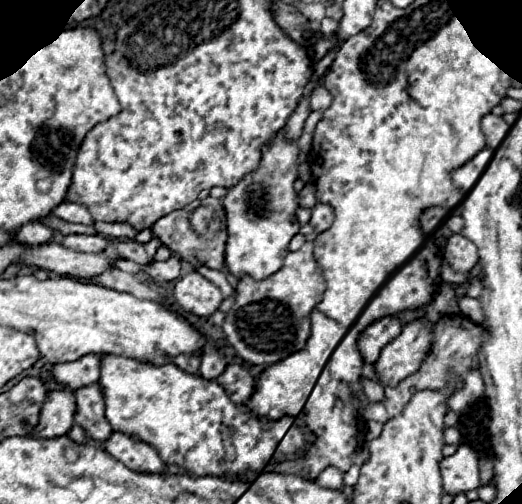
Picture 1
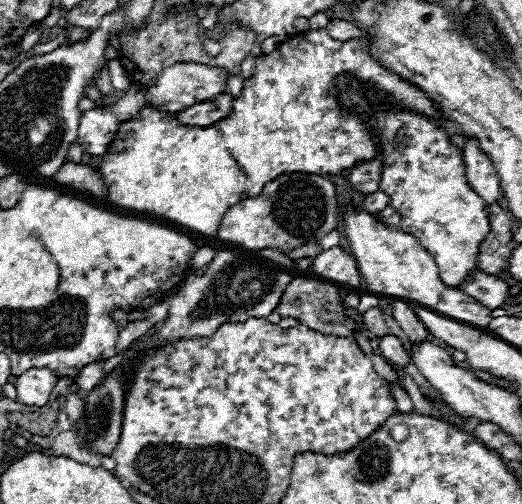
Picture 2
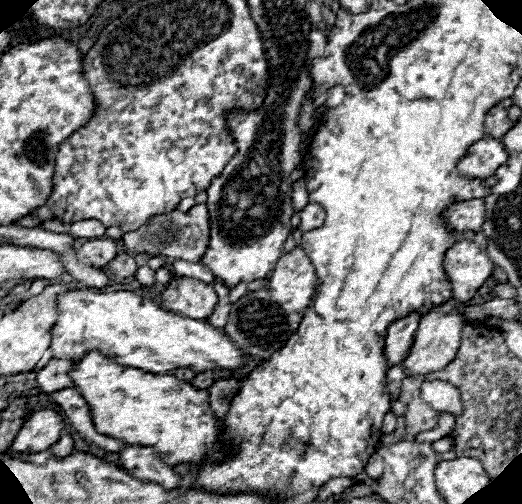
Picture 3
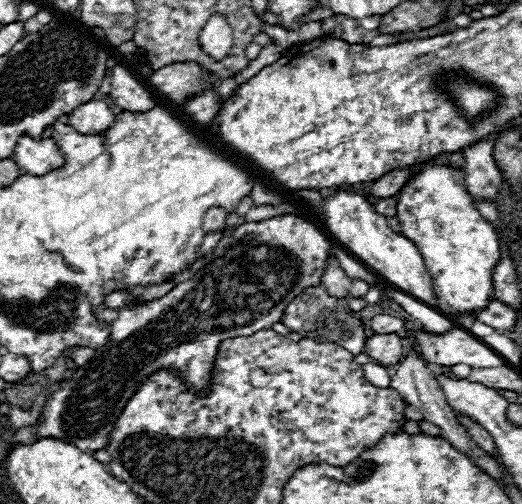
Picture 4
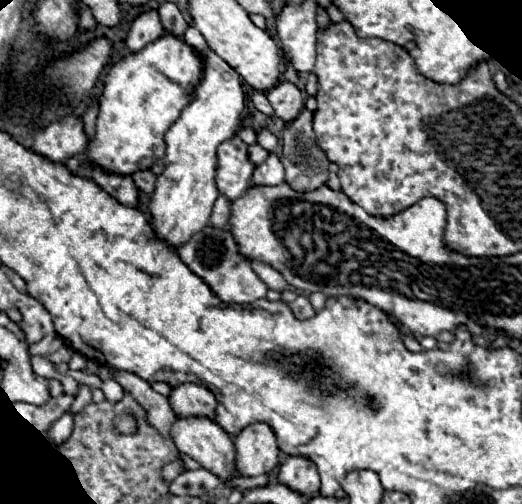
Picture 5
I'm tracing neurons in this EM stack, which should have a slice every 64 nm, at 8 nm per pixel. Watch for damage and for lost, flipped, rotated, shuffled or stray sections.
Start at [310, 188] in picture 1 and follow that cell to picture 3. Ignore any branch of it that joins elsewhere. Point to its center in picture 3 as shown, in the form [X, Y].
[299, 198]

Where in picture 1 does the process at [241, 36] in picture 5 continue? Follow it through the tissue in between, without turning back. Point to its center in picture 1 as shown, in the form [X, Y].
[2, 353]

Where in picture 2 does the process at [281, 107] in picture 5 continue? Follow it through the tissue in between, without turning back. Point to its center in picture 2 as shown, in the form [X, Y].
[391, 347]

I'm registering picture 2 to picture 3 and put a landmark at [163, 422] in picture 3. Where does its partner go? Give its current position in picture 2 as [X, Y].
[439, 189]

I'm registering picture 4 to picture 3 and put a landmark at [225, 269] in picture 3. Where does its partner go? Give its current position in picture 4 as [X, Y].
[308, 251]

